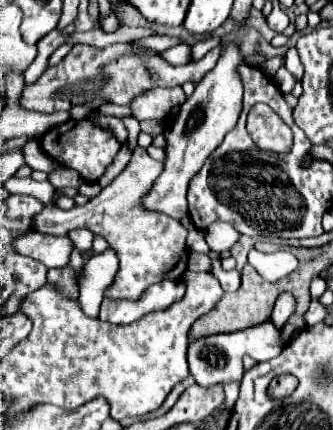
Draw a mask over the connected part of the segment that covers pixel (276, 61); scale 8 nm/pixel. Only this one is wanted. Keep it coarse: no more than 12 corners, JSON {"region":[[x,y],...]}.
{"region":[[272,56],[262,64],[262,72],[274,78],[284,64],[284,56]]}

